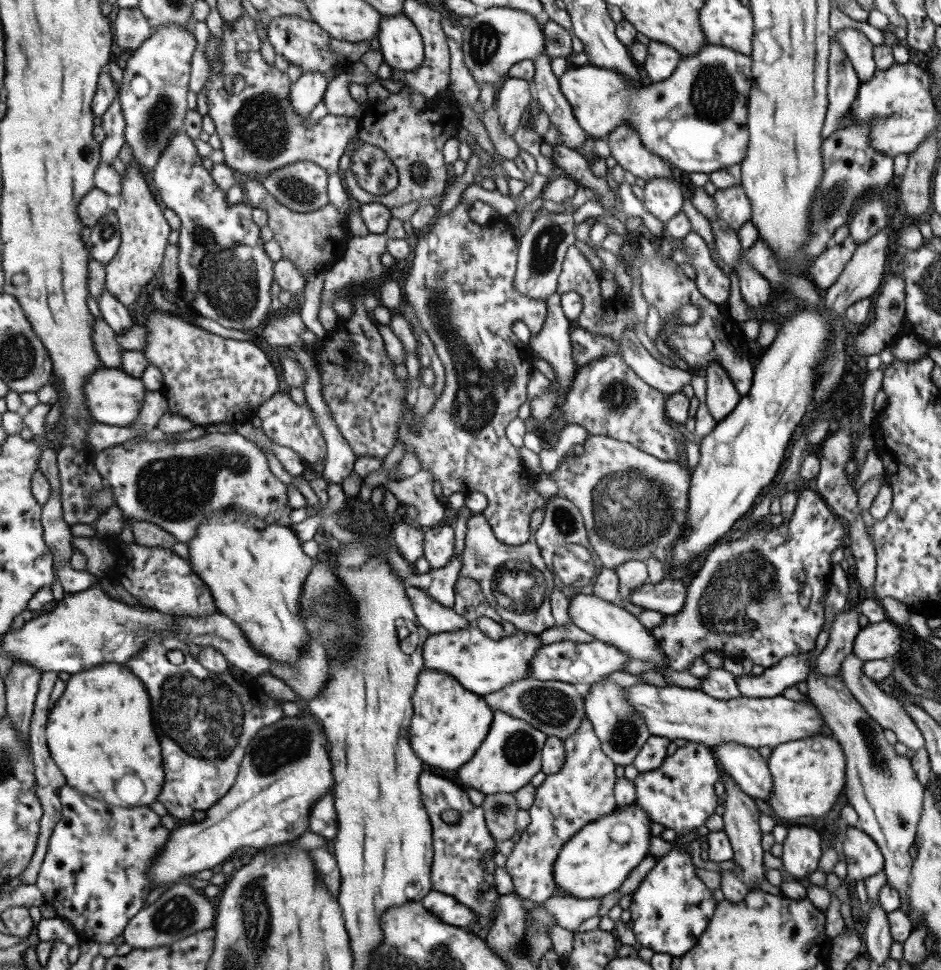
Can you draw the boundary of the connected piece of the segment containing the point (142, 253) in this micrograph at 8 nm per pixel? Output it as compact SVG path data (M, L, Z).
M135 166L126 167L122 176L122 192L116 199L115 207L120 218L122 243L115 258L105 266L105 290L119 298L125 306L131 306L137 302L143 288L162 272L165 250L170 245L171 226L143 172Z

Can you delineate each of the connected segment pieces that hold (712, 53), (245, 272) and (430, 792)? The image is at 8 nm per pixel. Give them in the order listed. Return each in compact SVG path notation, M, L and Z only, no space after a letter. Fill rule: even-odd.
M704 44L691 56L681 56L675 70L661 82L642 83L641 87L630 88L630 82L613 69L589 64L573 65L566 69L558 83L570 104L572 115L588 137L605 138L620 124L628 124L651 154L662 158L678 172L704 172L709 174L720 168L740 164L748 146L746 126L747 101L751 86L751 59L739 51Z
M181 129L171 140L169 148L160 154L159 162L155 165L153 172L149 172L153 178L153 184L156 186L156 190L160 193L160 198L164 204L173 210L181 220L181 227L178 239L178 247L180 248L179 255L179 268L182 272L182 286L179 288L179 294L181 299L187 304L190 310L196 312L200 316L205 318L211 318L225 328L235 328L235 330L252 331L254 328L259 328L261 324L265 324L271 314L271 302L273 302L273 296L271 296L271 286L275 282L274 278L274 264L275 261L271 260L265 252L265 242L261 240L261 227L254 221L254 207L251 204L237 203L229 204L227 202L226 190L218 185L214 179L213 174L203 167L203 160L199 157L199 152L193 144L191 135L188 134L186 129Z
M423 770L419 788L422 790L423 806L427 806L427 814L431 814L431 826L435 826L435 866L431 866L431 891L449 895L457 903L466 906L476 914L476 923L468 931L476 934L490 920L490 910L498 901L493 872L493 856L497 853L496 842L487 832L485 814L481 806L471 802L469 794L465 794L453 782L435 776ZM443 810L455 810L459 820L453 824L439 821Z

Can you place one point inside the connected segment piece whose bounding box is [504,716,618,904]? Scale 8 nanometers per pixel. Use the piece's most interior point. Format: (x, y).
(583, 790)

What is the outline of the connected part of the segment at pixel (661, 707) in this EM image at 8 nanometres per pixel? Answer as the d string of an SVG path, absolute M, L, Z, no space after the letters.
M645 683L627 687L624 697L643 717L650 735L665 737L670 741L683 738L710 748L729 741L757 749L825 733L824 720L810 700L793 702L781 695L749 698L741 694L737 698L719 700L701 689Z

